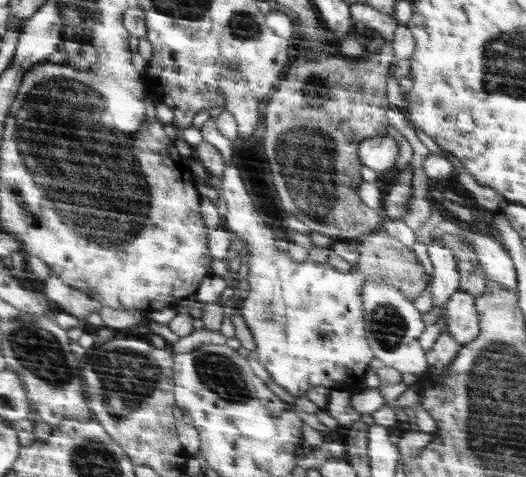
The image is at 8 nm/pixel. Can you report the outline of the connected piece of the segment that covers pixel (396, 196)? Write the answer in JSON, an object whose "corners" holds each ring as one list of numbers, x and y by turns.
{"corners":[[412,166,400,171,398,181,391,184,392,189,385,193,383,214,389,219,400,218,409,210,412,198]]}

